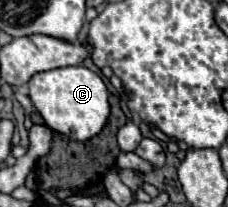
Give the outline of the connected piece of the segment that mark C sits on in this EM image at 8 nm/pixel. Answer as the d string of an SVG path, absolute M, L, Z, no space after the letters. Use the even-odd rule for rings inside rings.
M83 65L35 73L29 81L29 97L37 113L53 131L75 141L95 137L109 117L109 91L97 73Z

